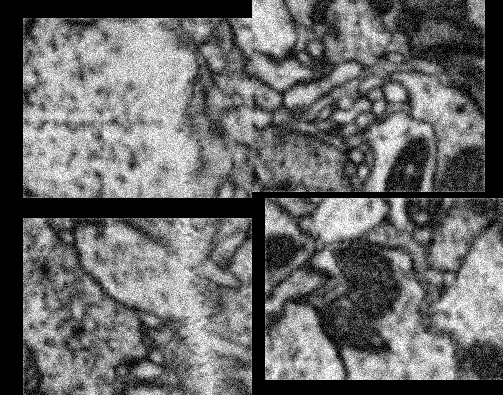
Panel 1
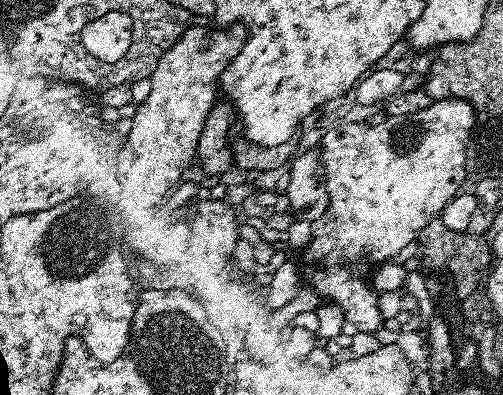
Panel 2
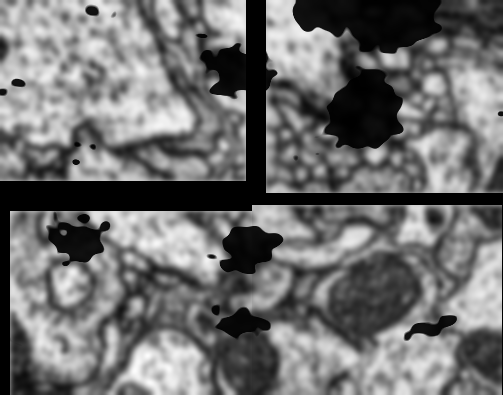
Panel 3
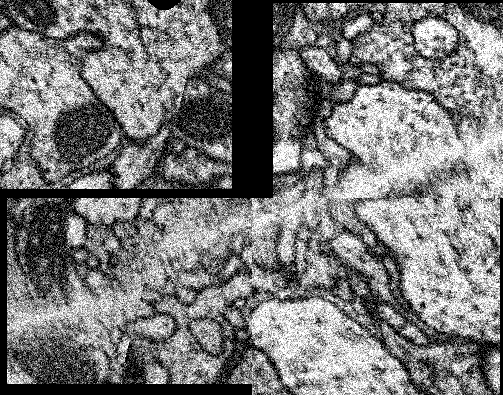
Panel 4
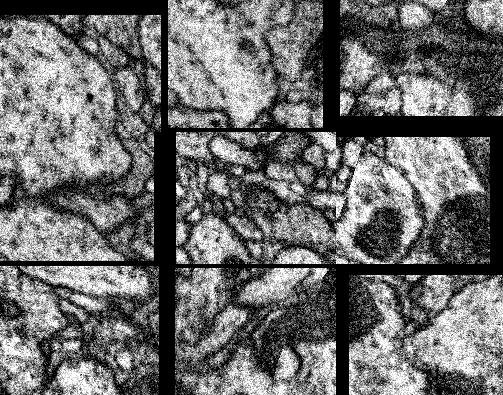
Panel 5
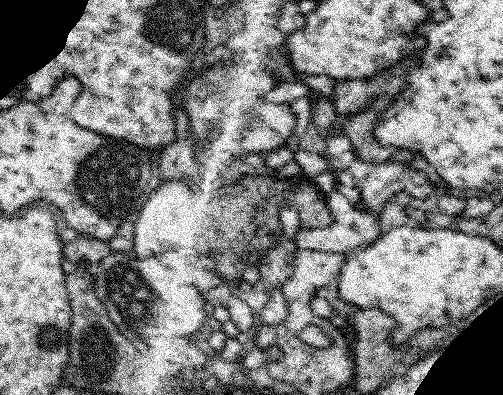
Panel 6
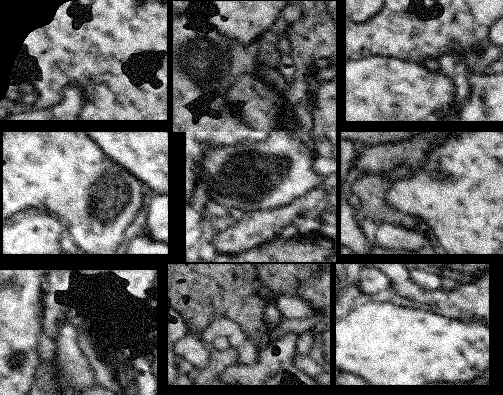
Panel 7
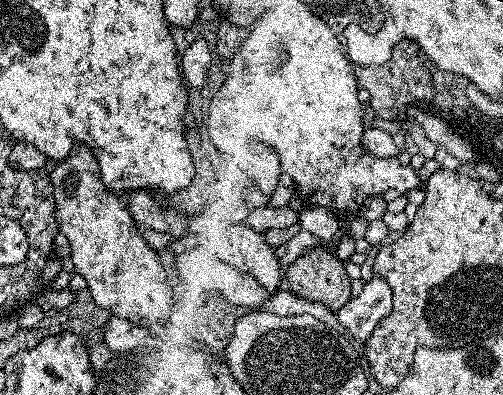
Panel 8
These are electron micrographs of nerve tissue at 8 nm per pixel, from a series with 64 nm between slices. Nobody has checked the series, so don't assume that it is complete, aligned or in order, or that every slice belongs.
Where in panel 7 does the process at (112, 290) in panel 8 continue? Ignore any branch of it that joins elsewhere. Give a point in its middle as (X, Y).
(376, 100)

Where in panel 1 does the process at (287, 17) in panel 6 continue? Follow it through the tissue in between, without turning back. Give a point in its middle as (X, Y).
(161, 336)

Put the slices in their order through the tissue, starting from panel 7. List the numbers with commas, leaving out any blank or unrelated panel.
7, 4, 6, 1, 5, 3, 2, 8

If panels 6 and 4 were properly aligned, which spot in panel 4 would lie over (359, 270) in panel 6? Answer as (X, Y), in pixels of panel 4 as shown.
(266, 312)

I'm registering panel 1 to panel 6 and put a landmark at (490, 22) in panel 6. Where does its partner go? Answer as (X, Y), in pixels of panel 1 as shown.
(39, 156)

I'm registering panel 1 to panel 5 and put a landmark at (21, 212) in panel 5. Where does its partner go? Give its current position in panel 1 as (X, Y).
(110, 233)

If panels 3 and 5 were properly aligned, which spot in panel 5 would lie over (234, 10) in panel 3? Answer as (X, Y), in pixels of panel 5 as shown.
(192, 78)

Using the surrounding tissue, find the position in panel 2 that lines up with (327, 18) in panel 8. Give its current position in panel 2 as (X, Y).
(463, 171)

